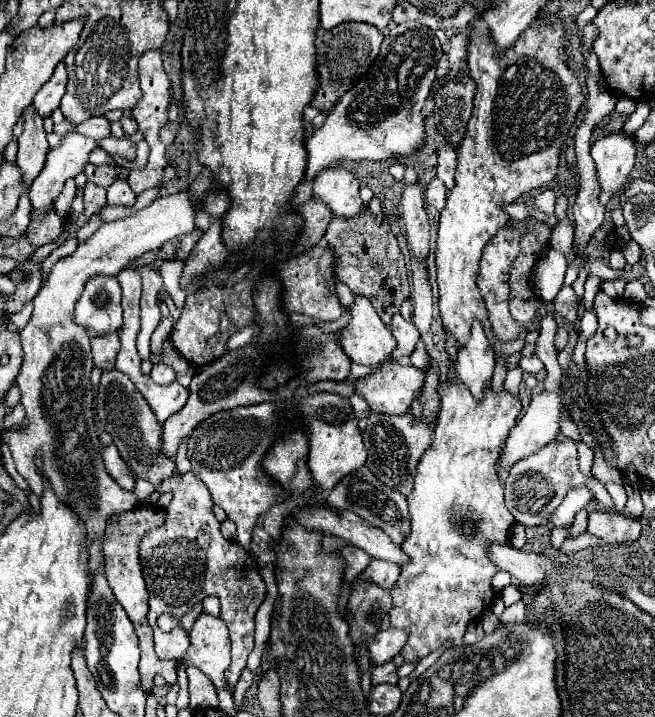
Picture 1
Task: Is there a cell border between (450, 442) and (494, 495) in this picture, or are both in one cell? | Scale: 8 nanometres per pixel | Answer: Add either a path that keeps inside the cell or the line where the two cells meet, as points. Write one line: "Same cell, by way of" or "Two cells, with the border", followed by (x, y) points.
Same cell, by way of (465, 464)

